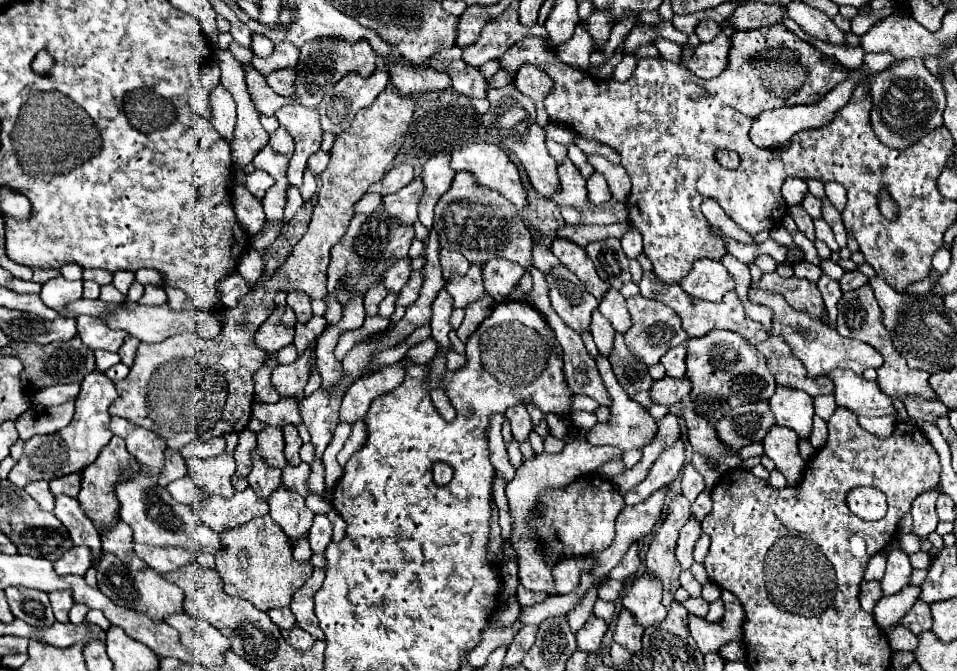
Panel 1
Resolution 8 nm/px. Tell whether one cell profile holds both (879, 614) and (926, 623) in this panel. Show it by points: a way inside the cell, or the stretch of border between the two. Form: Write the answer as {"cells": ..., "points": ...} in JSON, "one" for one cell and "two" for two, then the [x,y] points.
{"cells":"two","points":[[899,624],[900,620],[906,615],[906,612],[919,599]]}

